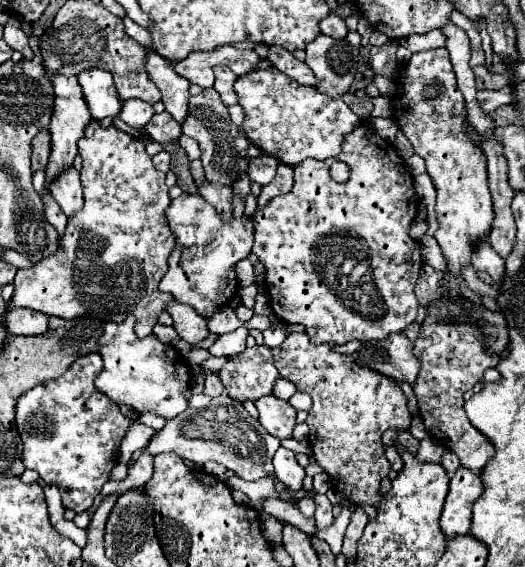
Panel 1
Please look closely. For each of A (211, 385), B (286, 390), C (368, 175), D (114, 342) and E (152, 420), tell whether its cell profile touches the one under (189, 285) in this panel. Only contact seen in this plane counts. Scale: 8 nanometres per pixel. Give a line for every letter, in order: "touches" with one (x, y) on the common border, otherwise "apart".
A: apart
B: apart
C: touches (253, 233)
D: apart
E: apart

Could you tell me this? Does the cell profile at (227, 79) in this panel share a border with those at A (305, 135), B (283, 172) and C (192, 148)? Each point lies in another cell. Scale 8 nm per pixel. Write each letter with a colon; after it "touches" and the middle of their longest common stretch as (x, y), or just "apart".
A: touches (234, 91)
B: apart
C: apart

